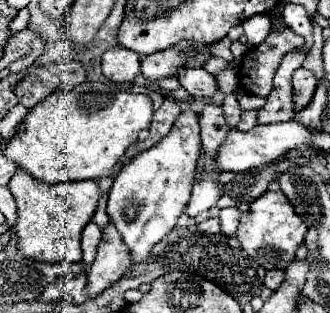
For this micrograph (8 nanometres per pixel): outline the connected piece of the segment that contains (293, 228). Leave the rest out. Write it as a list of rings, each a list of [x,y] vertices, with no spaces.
[[[272,188],[266,194],[258,196],[246,214],[240,218],[240,226],[236,232],[236,238],[240,246],[266,270],[286,270],[288,264],[294,260],[294,254],[298,246],[304,242],[308,226],[302,222],[302,218],[294,212],[292,204],[284,196],[280,188]]]

